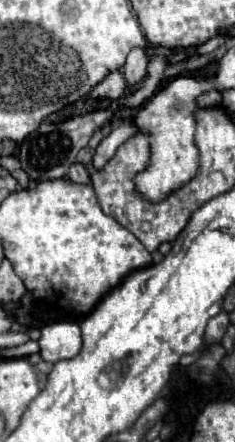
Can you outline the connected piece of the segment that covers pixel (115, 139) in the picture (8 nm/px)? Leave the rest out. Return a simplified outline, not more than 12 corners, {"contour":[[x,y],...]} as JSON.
{"contour":[[124,123],[98,145],[92,159],[96,171],[114,157],[136,127]]}

